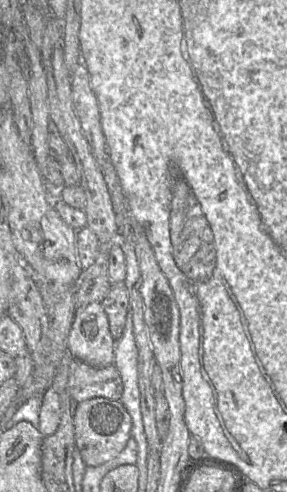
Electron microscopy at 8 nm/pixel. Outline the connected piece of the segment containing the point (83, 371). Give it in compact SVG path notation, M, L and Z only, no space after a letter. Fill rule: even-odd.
M77 358L70 363L67 387L76 403L95 397L119 401L123 393L122 379L114 364L93 367Z

